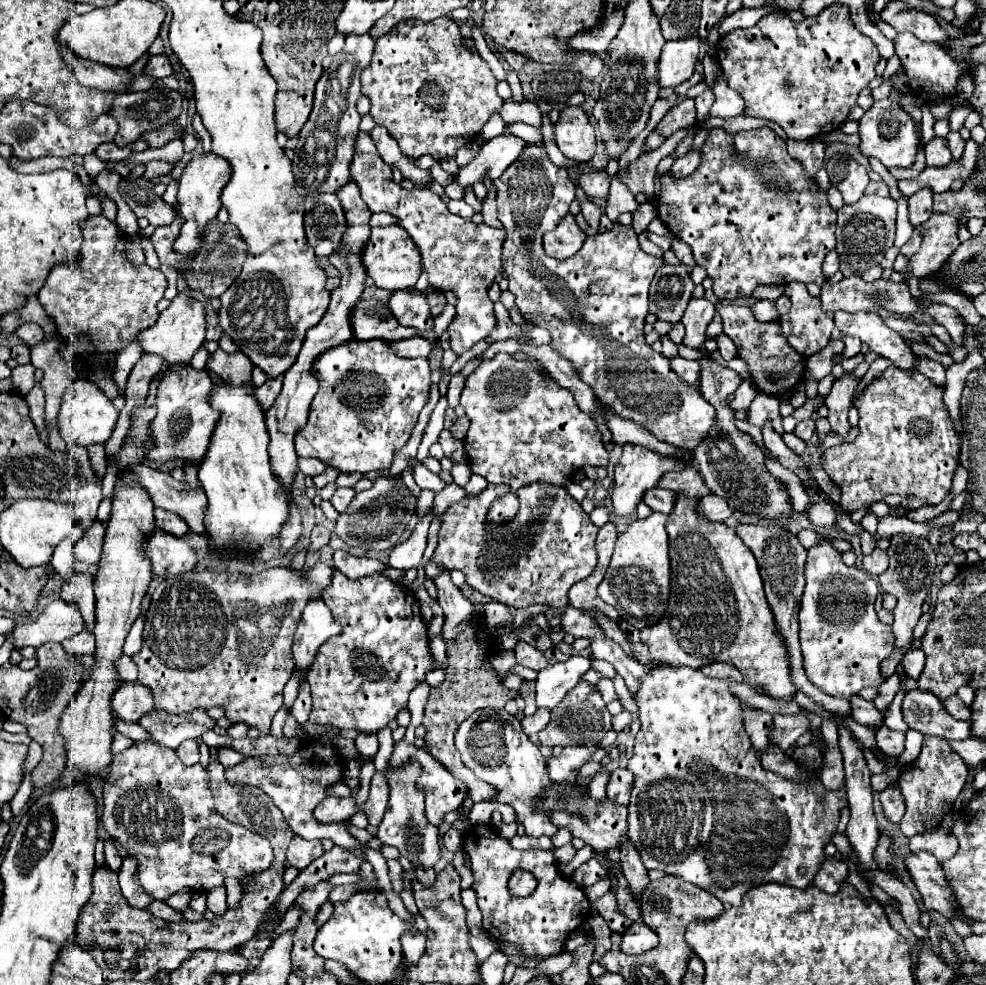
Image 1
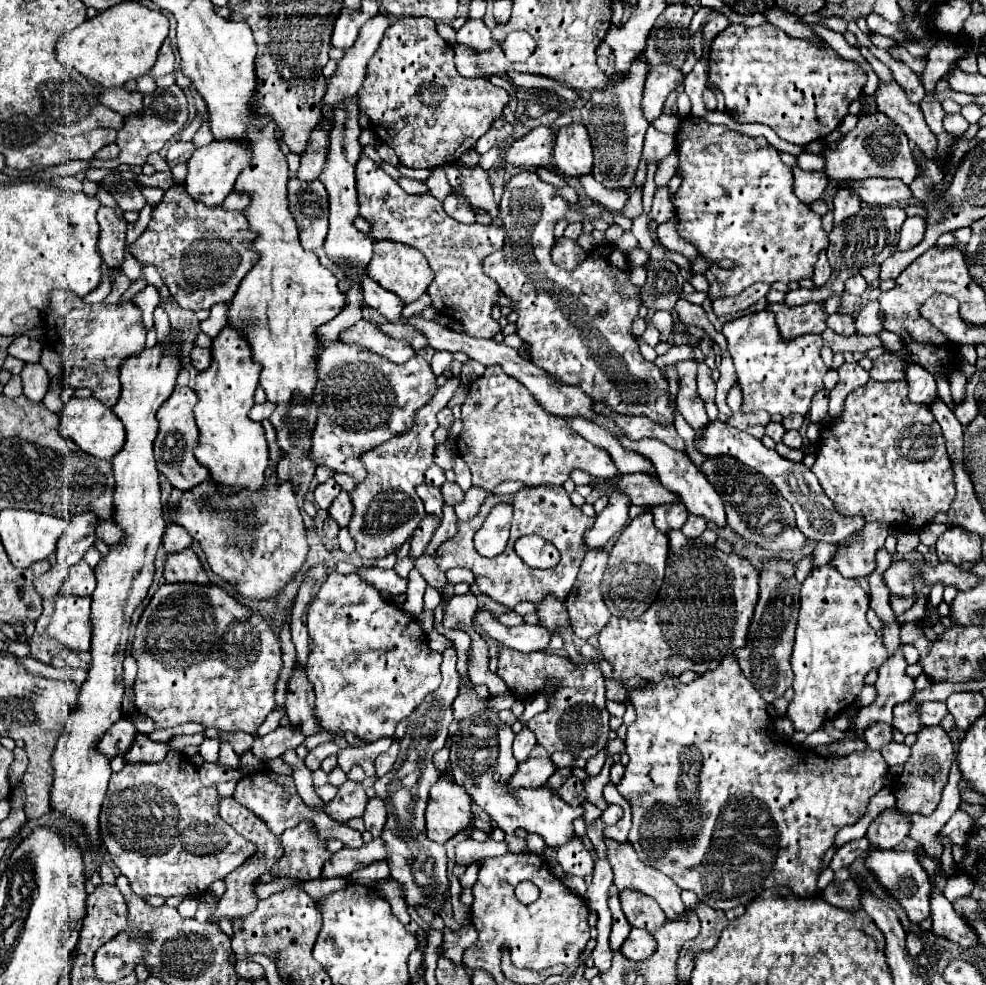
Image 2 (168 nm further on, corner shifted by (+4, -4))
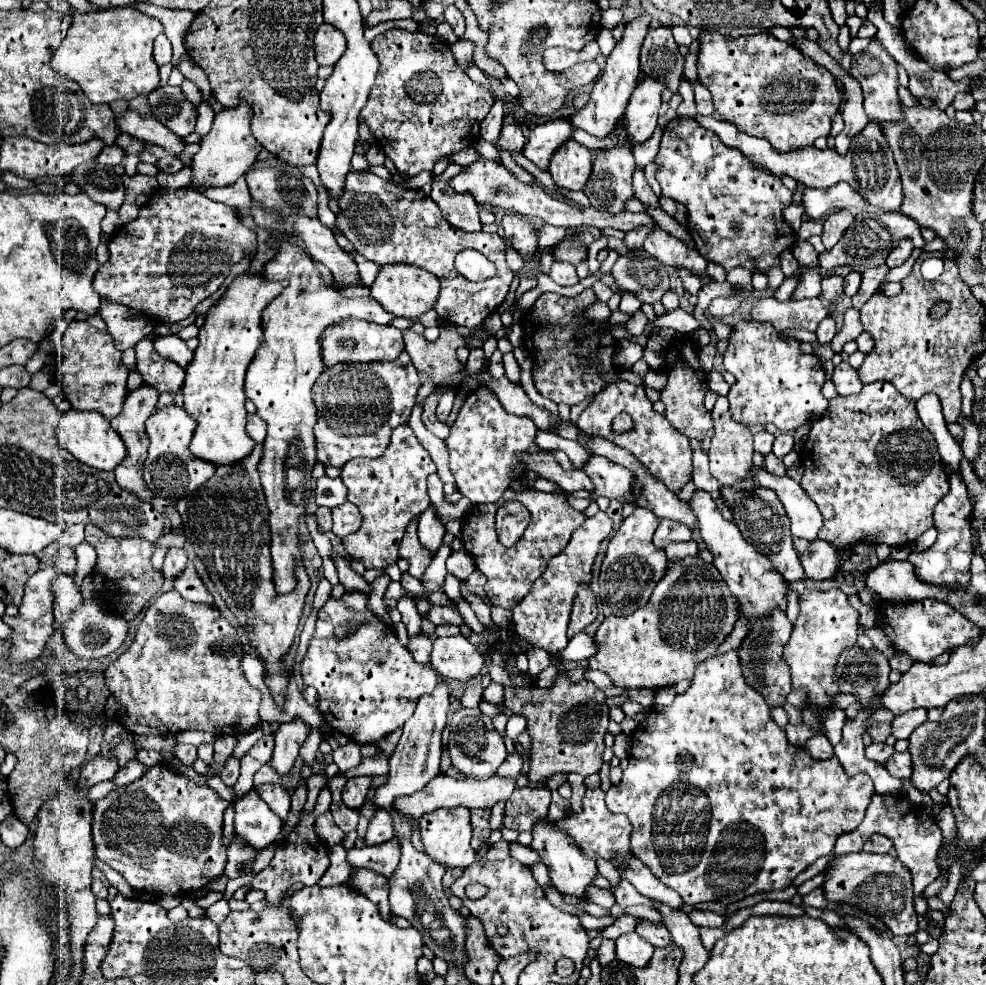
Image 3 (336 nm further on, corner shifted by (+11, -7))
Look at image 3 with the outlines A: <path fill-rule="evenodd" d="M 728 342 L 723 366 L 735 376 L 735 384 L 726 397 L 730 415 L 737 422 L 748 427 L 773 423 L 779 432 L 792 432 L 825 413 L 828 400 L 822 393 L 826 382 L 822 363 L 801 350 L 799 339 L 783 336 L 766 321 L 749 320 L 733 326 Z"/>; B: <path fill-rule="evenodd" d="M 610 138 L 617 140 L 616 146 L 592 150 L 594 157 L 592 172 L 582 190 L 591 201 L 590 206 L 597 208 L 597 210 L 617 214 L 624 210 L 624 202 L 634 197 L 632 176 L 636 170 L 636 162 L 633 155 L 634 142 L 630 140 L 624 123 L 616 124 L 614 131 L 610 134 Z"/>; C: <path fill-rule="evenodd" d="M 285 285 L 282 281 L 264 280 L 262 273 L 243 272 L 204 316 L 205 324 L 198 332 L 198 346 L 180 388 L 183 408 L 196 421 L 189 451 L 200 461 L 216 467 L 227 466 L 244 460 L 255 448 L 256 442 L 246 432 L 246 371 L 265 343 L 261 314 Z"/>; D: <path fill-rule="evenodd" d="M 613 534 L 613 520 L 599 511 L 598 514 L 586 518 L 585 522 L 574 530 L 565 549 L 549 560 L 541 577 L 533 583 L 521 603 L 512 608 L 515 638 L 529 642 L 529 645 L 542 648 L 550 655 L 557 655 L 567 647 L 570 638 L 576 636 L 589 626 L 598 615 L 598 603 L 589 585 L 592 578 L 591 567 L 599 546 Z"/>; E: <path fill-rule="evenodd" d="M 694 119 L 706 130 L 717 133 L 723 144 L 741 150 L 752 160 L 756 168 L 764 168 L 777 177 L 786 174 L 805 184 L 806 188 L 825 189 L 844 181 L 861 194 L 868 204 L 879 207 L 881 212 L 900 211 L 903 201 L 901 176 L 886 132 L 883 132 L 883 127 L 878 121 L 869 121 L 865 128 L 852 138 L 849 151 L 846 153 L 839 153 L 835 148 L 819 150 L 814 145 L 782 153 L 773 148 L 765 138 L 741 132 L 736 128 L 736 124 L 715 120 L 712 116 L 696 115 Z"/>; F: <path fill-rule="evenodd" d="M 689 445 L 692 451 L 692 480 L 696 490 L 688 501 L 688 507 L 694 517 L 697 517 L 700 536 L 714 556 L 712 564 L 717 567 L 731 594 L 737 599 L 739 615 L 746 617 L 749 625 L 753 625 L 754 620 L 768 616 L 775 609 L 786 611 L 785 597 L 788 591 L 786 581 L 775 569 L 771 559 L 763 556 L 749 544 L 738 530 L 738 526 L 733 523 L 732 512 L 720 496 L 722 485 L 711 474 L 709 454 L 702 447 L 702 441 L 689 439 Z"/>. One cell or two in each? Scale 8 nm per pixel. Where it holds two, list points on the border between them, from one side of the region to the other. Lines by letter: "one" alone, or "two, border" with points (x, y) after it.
A: one
B: one
C: one
D: two, border (588, 583), (582, 581), (573, 597), (566, 629), (569, 638)
E: one
F: two, border (696, 489), (705, 489), (722, 514), (731, 520)

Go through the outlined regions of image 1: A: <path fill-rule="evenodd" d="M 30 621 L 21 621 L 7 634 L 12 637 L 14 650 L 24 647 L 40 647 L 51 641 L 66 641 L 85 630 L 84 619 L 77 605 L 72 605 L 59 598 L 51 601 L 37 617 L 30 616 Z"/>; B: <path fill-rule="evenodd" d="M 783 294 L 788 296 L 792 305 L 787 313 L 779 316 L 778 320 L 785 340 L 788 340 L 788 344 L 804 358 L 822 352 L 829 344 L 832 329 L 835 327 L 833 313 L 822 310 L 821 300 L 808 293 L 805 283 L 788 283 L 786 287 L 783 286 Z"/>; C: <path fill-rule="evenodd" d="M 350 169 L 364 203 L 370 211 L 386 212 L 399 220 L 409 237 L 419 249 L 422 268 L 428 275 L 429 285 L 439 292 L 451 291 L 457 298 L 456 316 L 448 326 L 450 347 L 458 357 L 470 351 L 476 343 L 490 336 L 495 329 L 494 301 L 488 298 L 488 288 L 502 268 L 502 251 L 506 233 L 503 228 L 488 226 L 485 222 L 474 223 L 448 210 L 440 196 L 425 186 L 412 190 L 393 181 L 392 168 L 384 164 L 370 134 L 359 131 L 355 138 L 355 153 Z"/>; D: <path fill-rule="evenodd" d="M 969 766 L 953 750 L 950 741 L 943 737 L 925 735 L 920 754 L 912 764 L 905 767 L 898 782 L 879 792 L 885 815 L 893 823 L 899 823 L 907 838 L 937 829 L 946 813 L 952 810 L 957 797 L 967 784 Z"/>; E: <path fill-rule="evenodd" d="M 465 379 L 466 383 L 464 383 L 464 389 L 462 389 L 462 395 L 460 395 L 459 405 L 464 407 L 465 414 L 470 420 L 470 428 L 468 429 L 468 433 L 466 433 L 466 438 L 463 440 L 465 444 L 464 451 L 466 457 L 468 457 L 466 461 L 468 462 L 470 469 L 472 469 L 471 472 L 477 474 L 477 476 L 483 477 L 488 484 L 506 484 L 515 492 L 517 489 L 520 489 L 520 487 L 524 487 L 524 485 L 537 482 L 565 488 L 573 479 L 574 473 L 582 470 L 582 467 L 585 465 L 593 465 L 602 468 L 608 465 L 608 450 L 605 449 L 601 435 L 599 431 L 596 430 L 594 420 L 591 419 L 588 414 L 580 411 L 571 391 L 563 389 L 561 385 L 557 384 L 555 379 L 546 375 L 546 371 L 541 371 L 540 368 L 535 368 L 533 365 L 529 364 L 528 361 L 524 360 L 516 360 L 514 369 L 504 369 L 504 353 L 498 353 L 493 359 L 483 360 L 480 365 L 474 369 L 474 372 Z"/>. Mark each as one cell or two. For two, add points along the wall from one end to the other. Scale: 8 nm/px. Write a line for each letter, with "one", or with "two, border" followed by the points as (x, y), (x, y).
A: one
B: one
C: one
D: two, border (898, 782), (900, 794), (905, 804), (899, 823)
E: one

